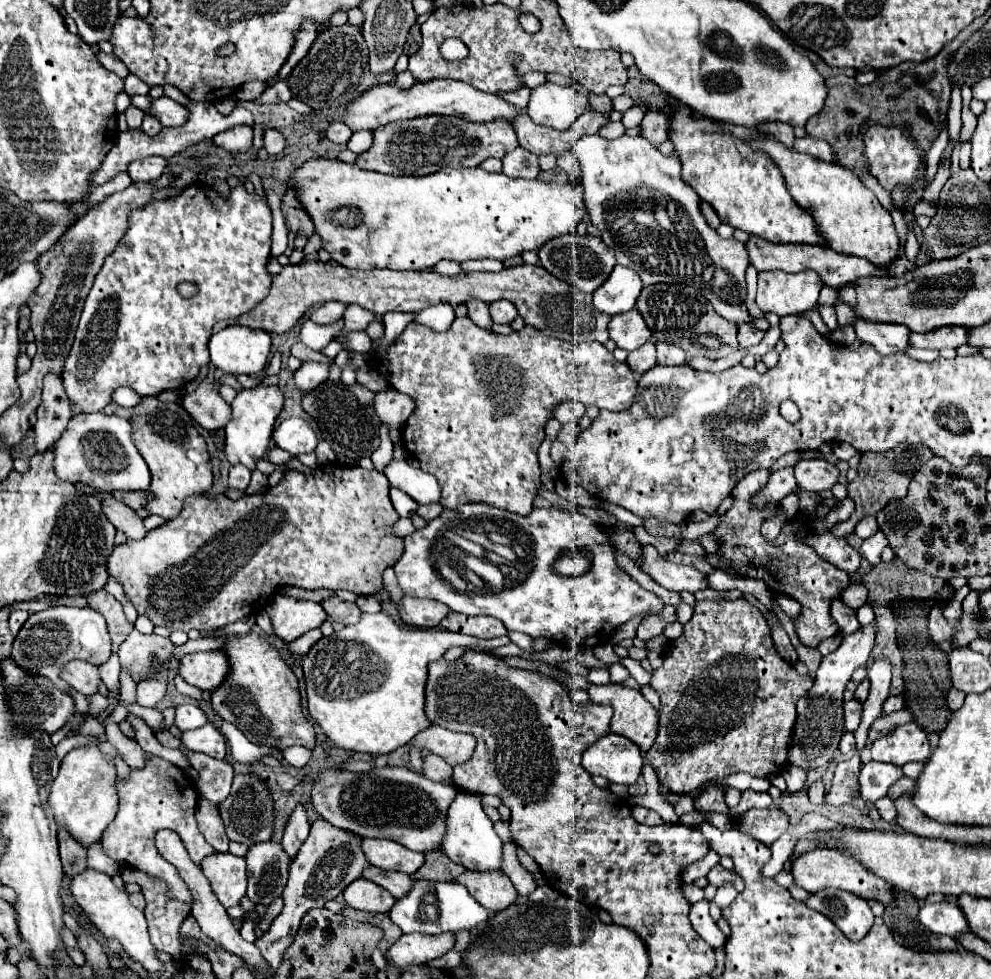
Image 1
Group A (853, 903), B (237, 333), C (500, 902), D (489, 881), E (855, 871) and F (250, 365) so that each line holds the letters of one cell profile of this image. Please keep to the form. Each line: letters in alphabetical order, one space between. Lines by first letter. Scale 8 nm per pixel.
A
B F
C D
E

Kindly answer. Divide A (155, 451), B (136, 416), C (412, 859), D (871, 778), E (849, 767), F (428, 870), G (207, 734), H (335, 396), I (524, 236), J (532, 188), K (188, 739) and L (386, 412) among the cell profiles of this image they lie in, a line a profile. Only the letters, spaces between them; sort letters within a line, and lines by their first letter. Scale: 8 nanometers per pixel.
A B
C
D
E
F
G K
H
I J
L

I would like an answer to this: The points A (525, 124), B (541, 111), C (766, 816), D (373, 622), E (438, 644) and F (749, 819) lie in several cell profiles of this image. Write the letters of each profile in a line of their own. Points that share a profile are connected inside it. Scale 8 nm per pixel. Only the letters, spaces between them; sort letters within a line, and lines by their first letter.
A
B
C F
D E

